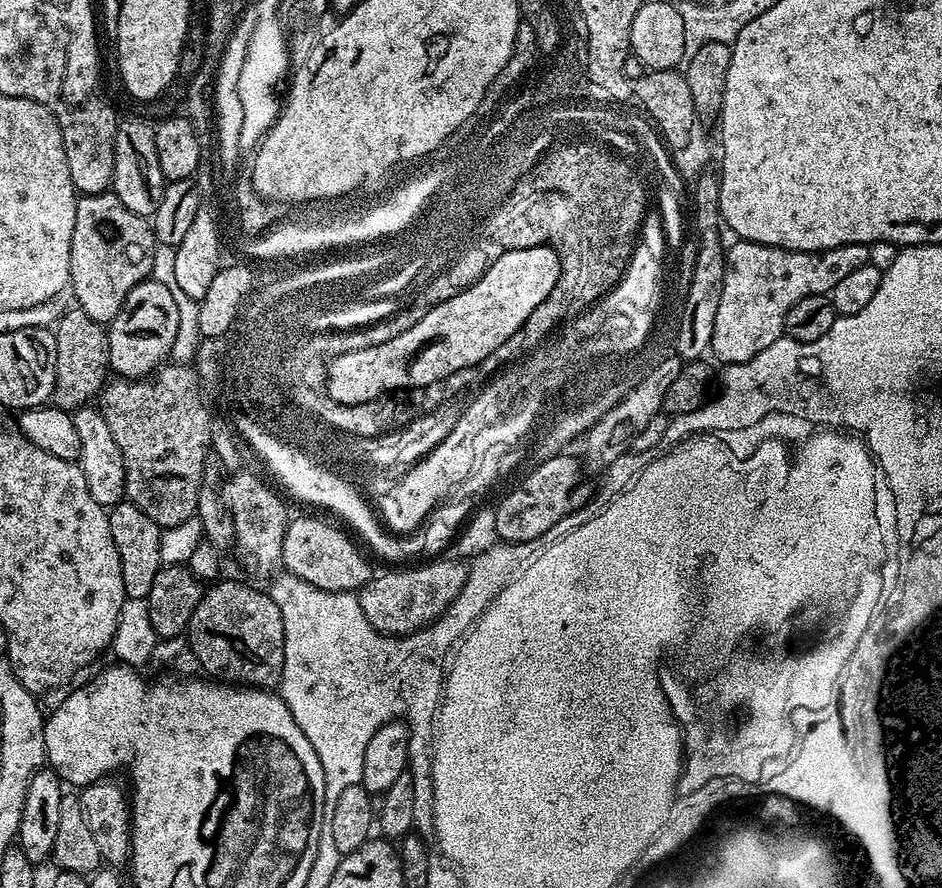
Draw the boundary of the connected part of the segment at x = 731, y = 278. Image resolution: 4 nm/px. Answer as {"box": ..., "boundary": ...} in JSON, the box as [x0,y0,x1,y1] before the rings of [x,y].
{"box":[710,239,869,366],"boundary":[[[737,239],[735,243],[729,243],[724,253],[722,298],[718,298],[710,349],[711,355],[716,355],[724,366],[741,364],[754,358],[754,354],[767,352],[772,343],[784,336],[784,319],[794,302],[807,296],[831,294],[842,278],[869,263],[866,244],[834,246],[821,252],[795,252],[756,244],[753,240]]]}

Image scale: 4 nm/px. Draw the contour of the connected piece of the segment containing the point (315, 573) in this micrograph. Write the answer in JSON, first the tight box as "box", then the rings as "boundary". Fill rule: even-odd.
{"box":[282,516,374,593],"boundary":[[[316,516],[289,519],[282,542],[283,571],[324,590],[355,593],[372,579],[374,569],[368,565],[367,558],[356,549],[357,541],[352,536],[351,538],[342,529],[335,528]]]}

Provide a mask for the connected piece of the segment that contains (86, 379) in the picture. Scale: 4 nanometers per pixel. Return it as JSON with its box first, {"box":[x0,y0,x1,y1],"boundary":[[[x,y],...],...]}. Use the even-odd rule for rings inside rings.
{"box":[51,306,110,413],"boundary":[[[72,306],[54,326],[56,334],[56,385],[51,403],[63,412],[73,413],[78,408],[91,405],[99,397],[110,372],[108,363],[108,334],[103,323],[90,318]]]}

